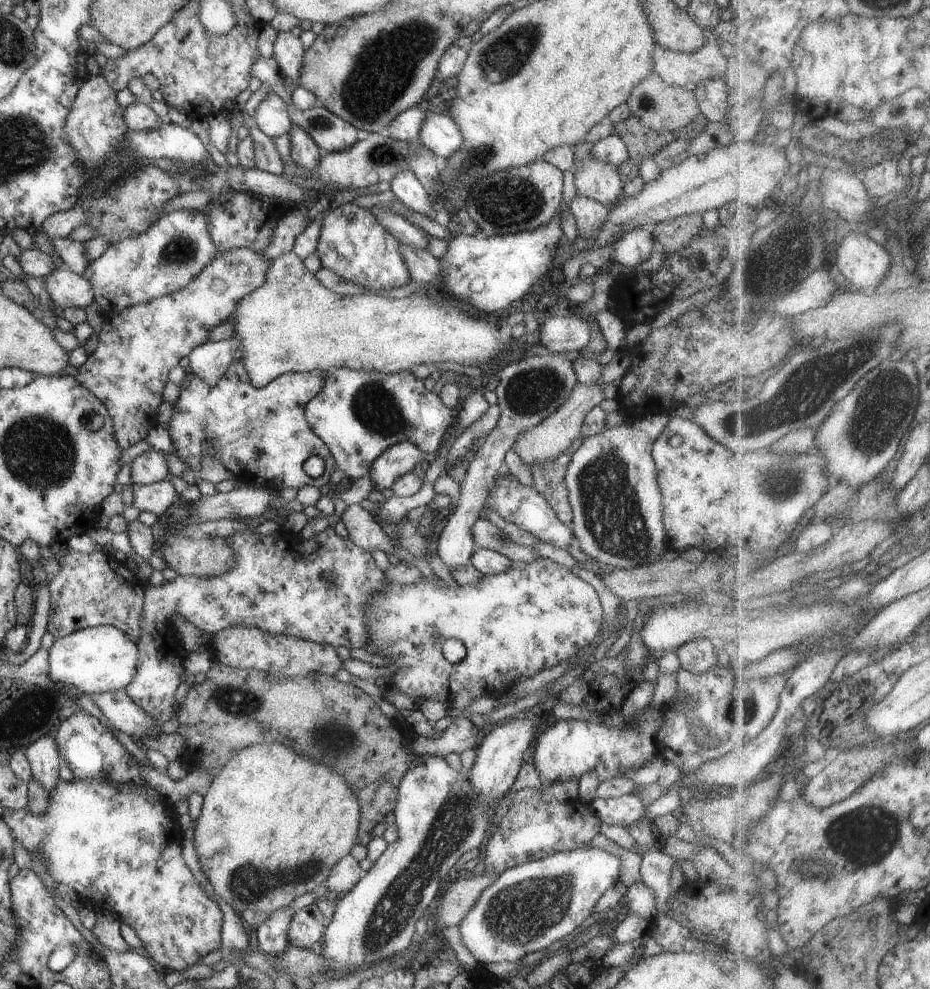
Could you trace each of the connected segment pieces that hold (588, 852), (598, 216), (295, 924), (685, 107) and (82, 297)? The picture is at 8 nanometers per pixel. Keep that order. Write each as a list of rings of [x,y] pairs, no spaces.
[[[591,847],[558,852],[502,872],[494,884],[484,888],[478,902],[460,922],[458,930],[464,946],[479,966],[518,962],[528,954],[548,949],[554,942],[572,934],[590,917],[602,895],[619,881],[622,863],[620,856]]]
[[[576,195],[568,205],[570,213],[576,218],[578,233],[588,240],[594,240],[598,236],[598,230],[602,224],[606,224],[610,210],[604,204],[596,202],[586,196]]]
[[[316,903],[296,910],[288,926],[288,942],[297,948],[317,947],[322,943],[324,928],[327,928],[328,922]]]
[[[654,76],[642,80],[641,84],[636,84],[627,102],[630,106],[630,113],[638,116],[647,128],[656,132],[681,131],[694,123],[701,114],[700,104],[693,94],[693,89],[670,86]]]
[[[65,267],[52,270],[44,277],[44,286],[48,290],[53,306],[58,308],[85,309],[95,300],[90,282]]]

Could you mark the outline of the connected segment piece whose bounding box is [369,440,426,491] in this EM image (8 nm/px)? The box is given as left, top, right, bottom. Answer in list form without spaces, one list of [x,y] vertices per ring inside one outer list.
[[[398,442],[389,447],[370,468],[370,478],[374,489],[379,491],[389,488],[396,478],[414,471],[414,466],[421,462],[426,454],[414,442]]]

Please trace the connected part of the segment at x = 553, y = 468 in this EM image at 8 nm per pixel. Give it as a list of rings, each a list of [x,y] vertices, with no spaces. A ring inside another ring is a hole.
[[[570,446],[554,460],[548,460],[544,464],[534,462],[530,466],[534,488],[548,500],[548,504],[558,516],[558,520],[570,526],[572,526],[574,512],[570,506],[568,488],[566,487],[566,470],[570,466],[574,452],[576,452],[576,447]]]

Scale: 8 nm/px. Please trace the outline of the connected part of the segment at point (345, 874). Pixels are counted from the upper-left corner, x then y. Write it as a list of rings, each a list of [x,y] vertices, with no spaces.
[[[348,855],[342,858],[336,866],[332,866],[330,876],[324,885],[336,894],[348,894],[365,874],[366,872],[360,868],[358,860],[352,855]]]

